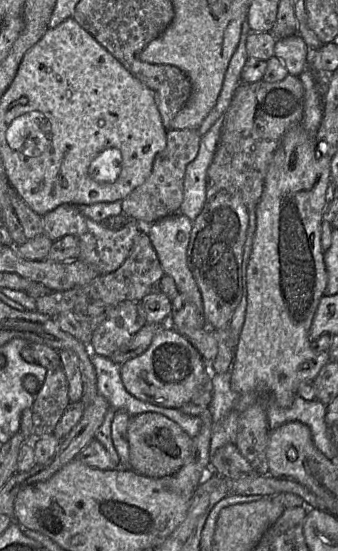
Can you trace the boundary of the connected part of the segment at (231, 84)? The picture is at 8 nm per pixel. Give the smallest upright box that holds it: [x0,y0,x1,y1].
[198,21,251,136]

